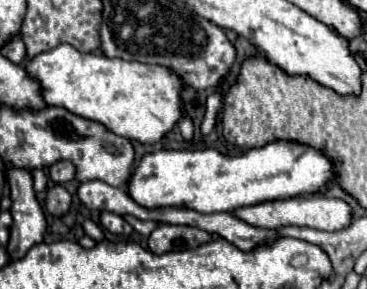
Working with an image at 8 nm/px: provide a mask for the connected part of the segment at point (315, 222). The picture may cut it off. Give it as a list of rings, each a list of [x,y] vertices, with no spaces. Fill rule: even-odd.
[[[307,195],[307,197],[291,197],[291,199],[277,199],[277,201],[263,201],[249,207],[239,207],[233,211],[235,217],[243,219],[255,227],[279,229],[283,225],[301,225],[313,227],[319,231],[339,231],[351,223],[351,207],[341,199],[329,199],[323,195]]]

